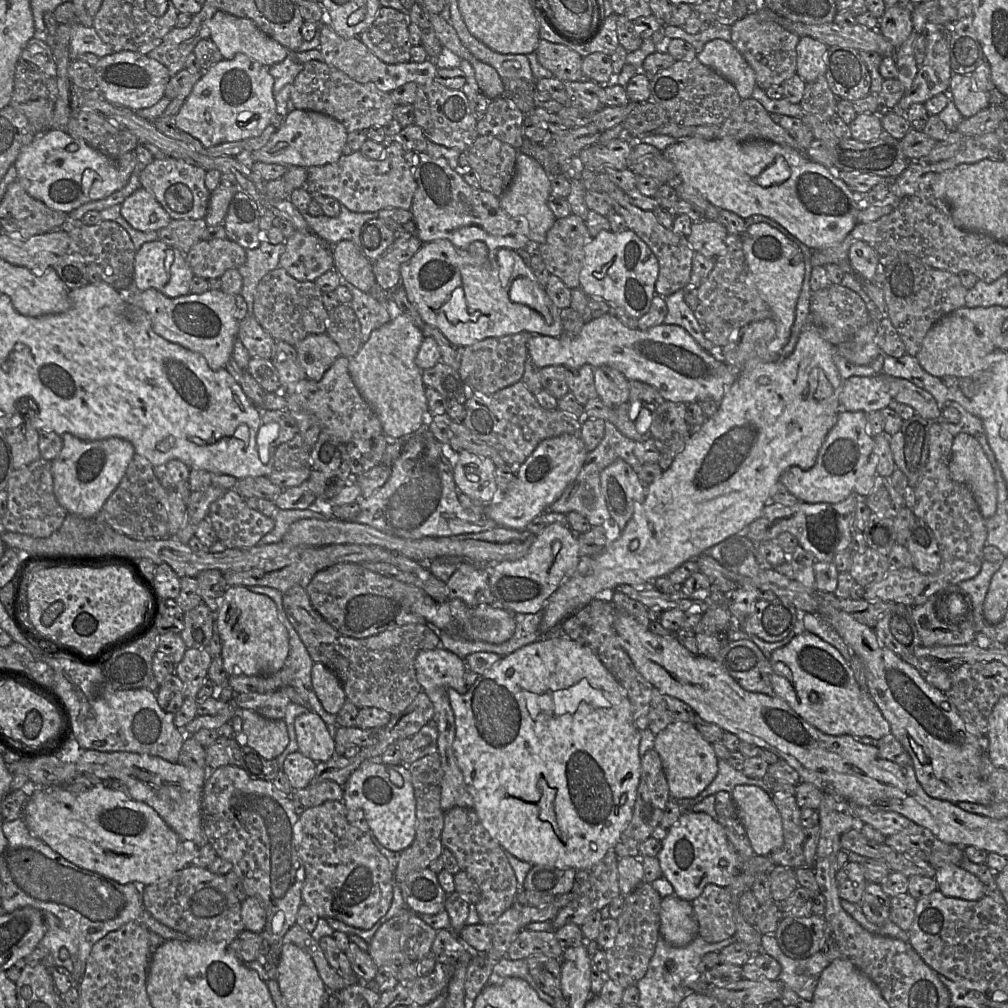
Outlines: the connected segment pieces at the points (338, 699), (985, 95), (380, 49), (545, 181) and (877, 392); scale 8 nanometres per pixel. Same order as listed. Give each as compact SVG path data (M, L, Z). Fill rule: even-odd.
M314 663L311 679L315 694L324 710L336 716L347 700L340 680L322 663Z
M953 74L945 93L951 97L964 119L991 105L991 92L979 90L970 75Z
M381 6L371 26L358 38L381 61L388 64L411 61L409 15Z
M518 153L513 180L500 197L502 208L523 228L523 232L530 241L541 245L545 242L548 231L556 221L556 217L548 206L551 198L550 180L551 176L536 160L523 153Z
M881 373L875 376L852 376L844 380L839 395L840 410L864 413L880 411L888 407L891 400Z

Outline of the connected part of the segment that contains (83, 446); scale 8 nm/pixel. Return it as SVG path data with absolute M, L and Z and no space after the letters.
M71 433L61 436L62 448L51 461L55 497L68 514L84 519L95 518L120 484L136 454L135 447L130 441L120 437L84 440Z

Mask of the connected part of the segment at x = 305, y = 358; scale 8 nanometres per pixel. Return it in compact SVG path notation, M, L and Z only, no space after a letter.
M327 333L309 335L295 347L306 379L313 381L320 381L332 364L342 356L339 346Z

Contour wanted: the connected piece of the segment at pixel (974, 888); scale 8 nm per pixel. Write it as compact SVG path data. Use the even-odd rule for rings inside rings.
M946 864L938 868L934 879L938 891L947 897L975 901L985 895L981 881L958 865Z

